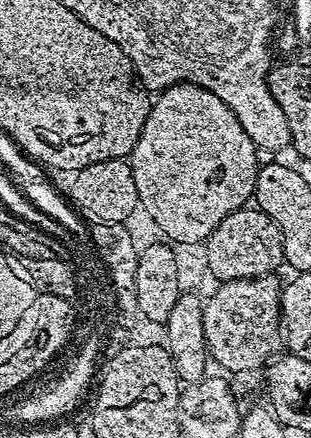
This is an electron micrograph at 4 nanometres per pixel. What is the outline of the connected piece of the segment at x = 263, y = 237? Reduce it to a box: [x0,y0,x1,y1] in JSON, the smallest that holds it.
[204,205,283,280]

